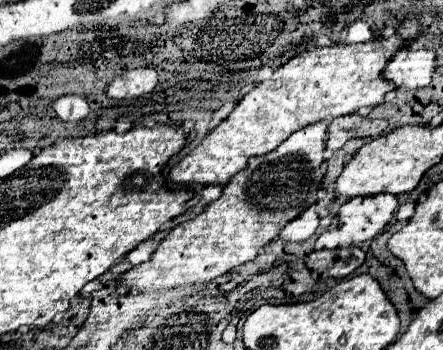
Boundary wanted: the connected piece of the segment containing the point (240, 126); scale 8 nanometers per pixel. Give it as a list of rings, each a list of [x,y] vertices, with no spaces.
[[[405,20],[389,38],[371,40],[365,44],[333,44],[329,48],[313,48],[291,58],[287,64],[275,70],[269,80],[259,82],[249,94],[245,94],[233,112],[203,138],[203,144],[199,144],[189,156],[171,168],[169,180],[201,186],[223,186],[233,174],[247,166],[251,156],[261,156],[275,150],[293,132],[321,120],[335,120],[339,116],[355,114],[363,106],[383,104],[383,98],[393,90],[393,84],[383,80],[381,72],[387,60],[403,48],[403,42],[411,40],[417,32],[417,22]]]

